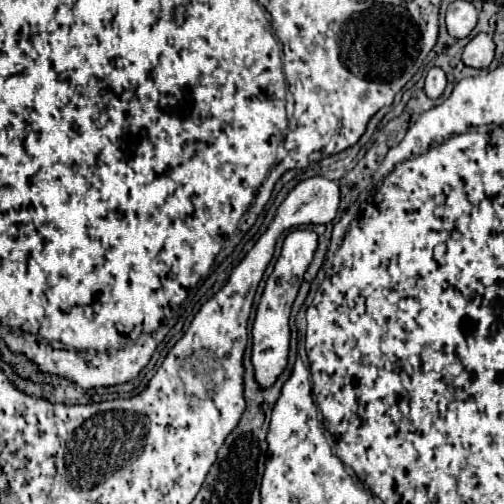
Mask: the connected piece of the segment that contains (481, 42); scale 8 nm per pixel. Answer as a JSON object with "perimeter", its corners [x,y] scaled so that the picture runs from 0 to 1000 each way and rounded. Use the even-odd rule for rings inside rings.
{"perimeter":[[[946,65],[919,101],[919,125],[942,137],[966,137],[970,125],[978,121],[982,109],[982,85],[974,77],[974,69],[962,65]]]}

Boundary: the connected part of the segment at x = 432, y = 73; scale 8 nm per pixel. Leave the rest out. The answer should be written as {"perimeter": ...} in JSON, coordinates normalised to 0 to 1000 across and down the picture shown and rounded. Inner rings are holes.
{"perimeter":[[[855,133],[847,153],[843,153],[843,185],[851,196],[867,196],[879,188],[883,181],[883,169],[887,169],[887,157],[883,157],[883,145],[875,133]]]}

